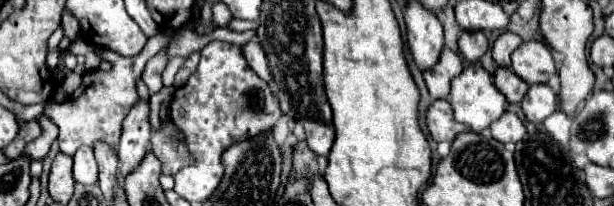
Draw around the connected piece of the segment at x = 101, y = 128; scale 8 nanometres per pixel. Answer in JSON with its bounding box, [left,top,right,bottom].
[44,34,168,156]

